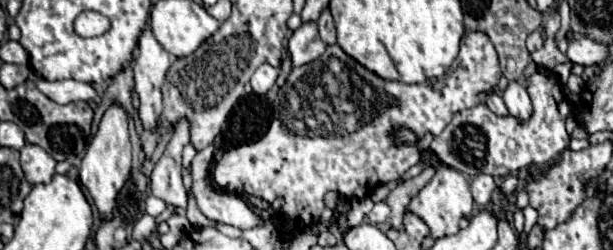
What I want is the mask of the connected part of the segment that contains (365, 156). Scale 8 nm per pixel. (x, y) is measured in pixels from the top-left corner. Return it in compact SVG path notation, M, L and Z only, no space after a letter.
M467 33L461 39L461 49L453 67L447 75L437 81L429 81L423 85L407 85L399 81L383 81L375 73L367 71L355 59L343 53L339 45L329 45L327 51L313 63L303 67L295 67L287 83L279 89L277 99L273 101L273 121L269 131L255 143L239 145L223 153L223 157L215 163L211 177L213 183L229 193L237 195L257 195L267 203L273 203L277 197L283 197L283 205L279 215L283 217L283 233L295 231L295 223L303 213L303 227L309 227L317 221L325 209L325 193L337 191L339 195L349 199L369 197L379 183L387 183L391 179L399 179L413 165L419 163L421 153L415 147L395 147L389 139L389 129L395 125L407 127L415 131L417 137L425 133L441 133L453 115L459 109L467 109L485 101L491 87L499 81L501 69L497 61L495 47L483 33Z

